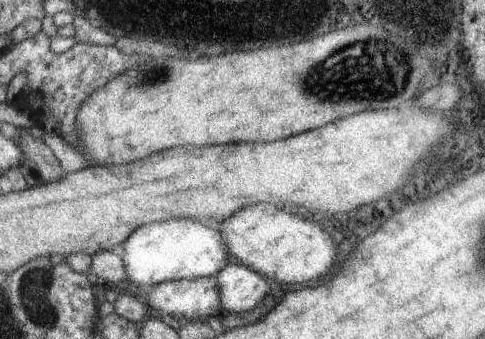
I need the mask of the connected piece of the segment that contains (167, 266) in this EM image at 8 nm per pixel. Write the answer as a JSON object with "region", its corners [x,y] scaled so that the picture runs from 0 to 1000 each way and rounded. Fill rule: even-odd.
{"region":[[[371,643],[371,649],[301,661],[293,673],[285,670],[274,678],[252,720],[252,773],[260,791],[260,814],[264,814],[260,829],[276,838],[282,850],[307,853],[342,829],[443,814],[458,791],[474,779],[474,755],[470,755],[470,732],[445,667],[421,667],[408,649]]]}

